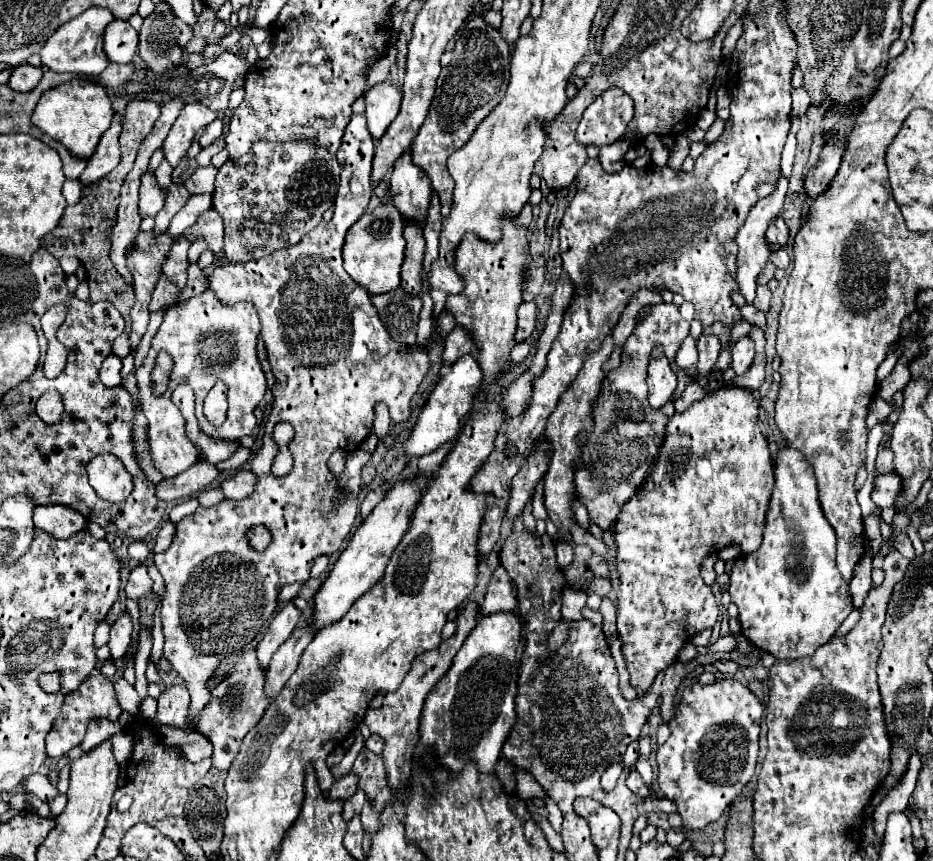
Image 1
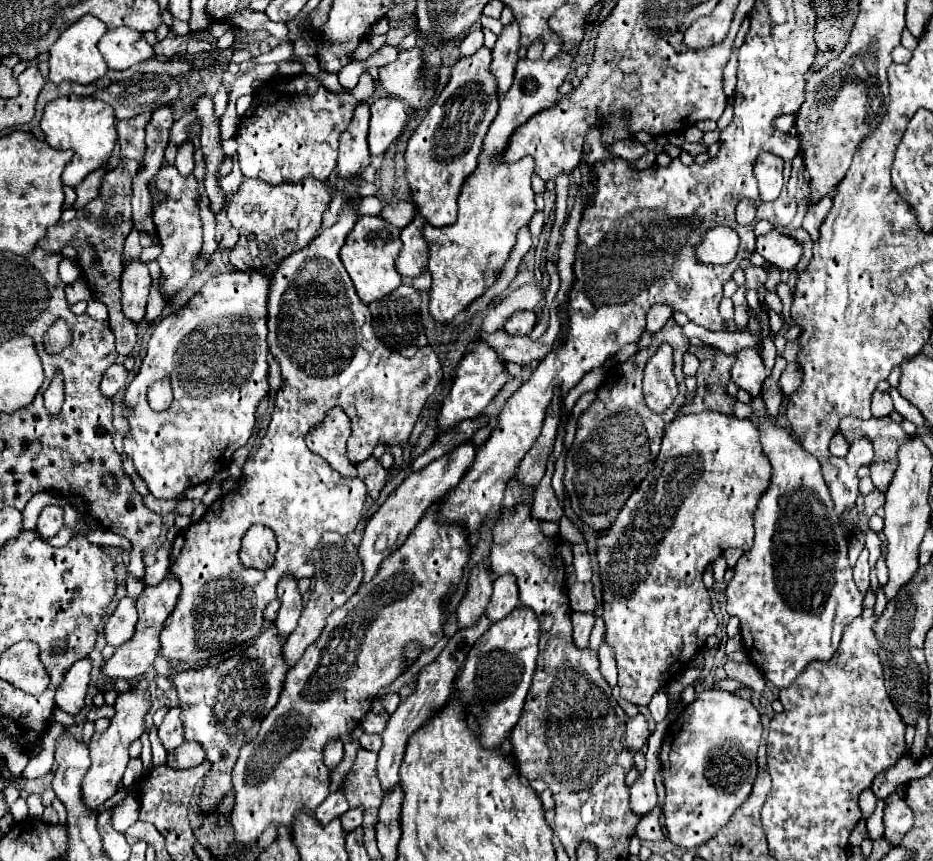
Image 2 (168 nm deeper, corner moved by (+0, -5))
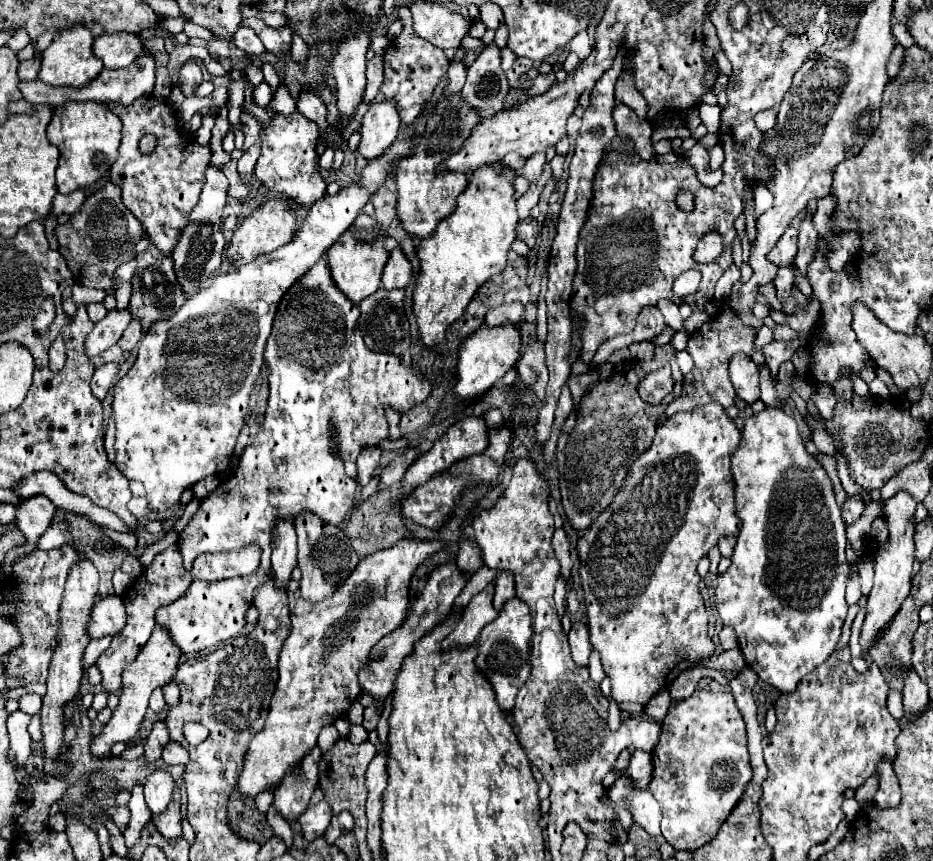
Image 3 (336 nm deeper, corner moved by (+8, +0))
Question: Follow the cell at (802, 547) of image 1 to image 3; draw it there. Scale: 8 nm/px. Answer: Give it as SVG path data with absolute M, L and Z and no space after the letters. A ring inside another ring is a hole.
M766 406L762 412L752 414L750 418L746 418L744 428L742 428L742 442L740 448L734 452L732 456L732 472L734 472L734 480L736 480L736 514L742 520L742 530L738 534L736 546L734 546L734 554L732 554L732 564L730 568L718 576L718 586L716 586L716 608L720 612L720 618L724 624L732 626L736 630L736 638L738 638L738 646L744 654L746 664L770 686L774 686L780 692L794 692L796 684L816 666L820 666L834 650L836 644L840 640L842 634L842 626L848 614L848 604L844 600L844 590L846 590L846 580L850 574L850 564L844 556L844 548L846 548L846 526L844 520L840 516L840 508L836 506L834 500L834 490L830 484L830 478L826 474L826 470L822 468L822 464L806 452L804 448L804 440L798 434L796 428L796 420L788 414L784 414L780 408L770 408Z

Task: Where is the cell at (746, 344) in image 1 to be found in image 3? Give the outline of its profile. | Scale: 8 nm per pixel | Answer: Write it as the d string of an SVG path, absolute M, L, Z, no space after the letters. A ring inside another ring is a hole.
M746 354L732 356L730 362L730 380L736 388L736 394L752 404L760 398L760 382L758 382L758 366Z

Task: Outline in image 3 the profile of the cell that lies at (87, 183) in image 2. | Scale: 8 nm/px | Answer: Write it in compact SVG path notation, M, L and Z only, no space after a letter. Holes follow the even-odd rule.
M78 190L78 192L70 192L66 196L56 196L54 198L54 206L52 206L52 212L54 214L74 214L82 202L84 202L84 190Z

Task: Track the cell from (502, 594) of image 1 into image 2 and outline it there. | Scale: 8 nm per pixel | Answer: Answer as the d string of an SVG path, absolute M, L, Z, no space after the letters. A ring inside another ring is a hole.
M502 575L494 581L494 591L490 597L490 603L486 607L488 617L496 623L502 621L512 609L518 607L518 585L516 585L516 577L512 575Z

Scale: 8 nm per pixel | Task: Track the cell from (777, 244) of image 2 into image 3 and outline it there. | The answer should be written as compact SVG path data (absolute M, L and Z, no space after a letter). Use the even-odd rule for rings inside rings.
M790 226L782 234L782 238L776 242L772 252L768 254L768 260L772 260L772 264L776 266L792 266L794 256L796 256L796 240L798 240L798 230Z

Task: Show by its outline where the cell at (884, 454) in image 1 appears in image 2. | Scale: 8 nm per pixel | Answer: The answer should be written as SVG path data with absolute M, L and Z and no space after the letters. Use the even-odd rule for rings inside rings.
M844 417L840 421L840 431L848 431L854 429L854 431L862 431L874 445L874 461L870 465L870 477L876 485L878 491L886 491L892 477L894 477L894 471L896 471L896 457L898 457L898 449L904 441L910 439L910 435L906 435L902 431L902 427L898 423L894 423L890 417L870 417L868 421L864 419L858 419L858 417Z

